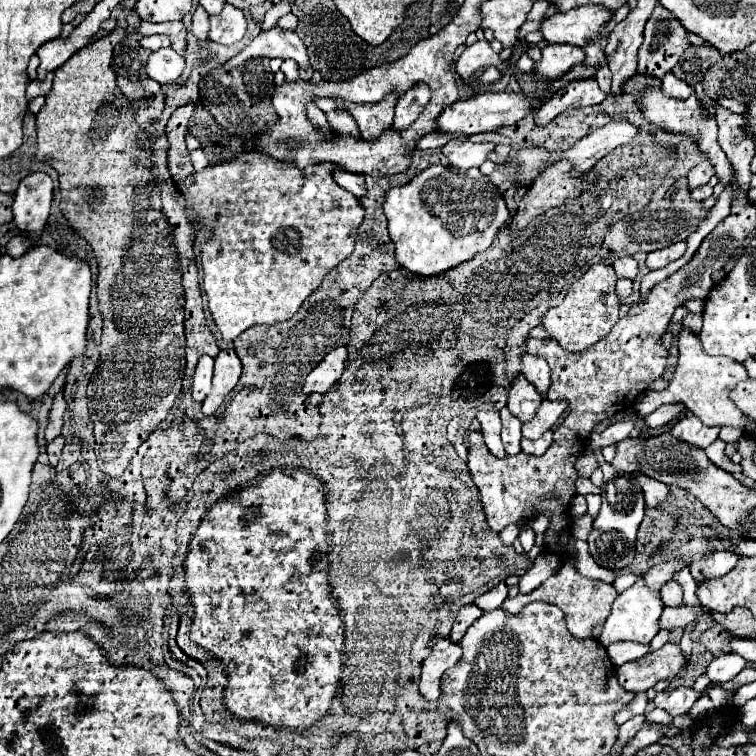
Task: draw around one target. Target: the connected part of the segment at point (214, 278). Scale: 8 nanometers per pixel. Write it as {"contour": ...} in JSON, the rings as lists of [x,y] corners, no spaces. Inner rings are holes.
{"contour":[[[251,150],[193,172],[179,184],[179,190],[191,200],[193,226],[211,230],[209,240],[201,246],[203,290],[223,340],[235,340],[243,330],[257,324],[271,326],[289,320],[303,300],[321,286],[325,274],[353,252],[357,228],[365,212],[351,192],[335,184],[331,172],[331,162],[299,170],[293,164],[279,164],[279,160]]]}

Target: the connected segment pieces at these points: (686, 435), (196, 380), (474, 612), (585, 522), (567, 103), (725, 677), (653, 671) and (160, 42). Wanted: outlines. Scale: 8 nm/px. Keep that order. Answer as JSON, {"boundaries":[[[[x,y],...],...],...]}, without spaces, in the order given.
{"boundaries":[[[[687,416],[683,420],[679,420],[673,428],[671,428],[671,434],[677,438],[677,440],[683,440],[691,446],[697,446],[697,448],[707,448],[711,442],[717,440],[717,434],[719,434],[719,428],[709,428],[705,426],[697,416]]],[[[201,356],[197,362],[197,370],[193,376],[193,400],[203,402],[205,396],[211,392],[211,378],[213,378],[213,358],[211,356]]],[[[475,604],[463,606],[463,608],[459,610],[459,614],[457,614],[457,618],[455,618],[455,624],[453,624],[453,630],[451,630],[451,636],[449,636],[449,638],[455,640],[455,642],[459,642],[459,640],[463,638],[465,630],[467,630],[467,626],[473,624],[481,614],[483,614],[483,610],[477,608]]],[[[585,514],[585,516],[573,520],[573,528],[571,528],[571,532],[573,532],[575,538],[579,538],[579,540],[587,540],[591,528],[593,528],[593,518],[591,518],[589,514]]],[[[595,78],[573,80],[539,108],[539,112],[535,114],[535,120],[541,126],[541,124],[547,124],[549,120],[553,120],[557,114],[561,114],[567,108],[593,106],[603,100],[605,100],[605,92],[599,88]]],[[[721,654],[717,658],[713,658],[713,662],[705,668],[705,676],[709,678],[711,684],[721,684],[721,682],[729,682],[733,680],[743,668],[745,668],[745,658],[741,658],[739,654]]],[[[667,642],[661,650],[649,652],[641,660],[619,666],[617,678],[619,684],[631,692],[647,692],[657,682],[677,676],[683,666],[687,666],[687,658],[683,656],[681,648]]],[[[155,34],[155,36],[145,36],[139,40],[139,44],[143,48],[149,48],[149,50],[159,50],[159,48],[167,48],[169,46],[169,38],[163,36],[163,34]]]]}

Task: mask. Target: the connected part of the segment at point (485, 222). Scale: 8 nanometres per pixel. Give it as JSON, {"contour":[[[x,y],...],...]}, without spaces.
{"contour":[[[431,166],[419,176],[415,176],[409,184],[401,188],[391,188],[385,194],[383,212],[389,224],[389,236],[395,244],[395,260],[405,270],[417,276],[437,276],[459,266],[465,260],[471,260],[477,252],[483,252],[491,246],[495,234],[507,224],[509,210],[495,188],[495,184],[479,172],[479,168],[453,168],[453,166]]]}

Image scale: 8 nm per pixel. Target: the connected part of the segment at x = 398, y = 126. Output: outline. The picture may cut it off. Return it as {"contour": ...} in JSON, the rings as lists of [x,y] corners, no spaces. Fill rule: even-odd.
{"contour":[[[417,82],[413,88],[409,88],[405,94],[401,94],[397,100],[397,106],[395,106],[393,130],[397,130],[397,132],[407,130],[419,118],[419,114],[427,106],[429,98],[431,98],[431,90],[425,82]]]}

